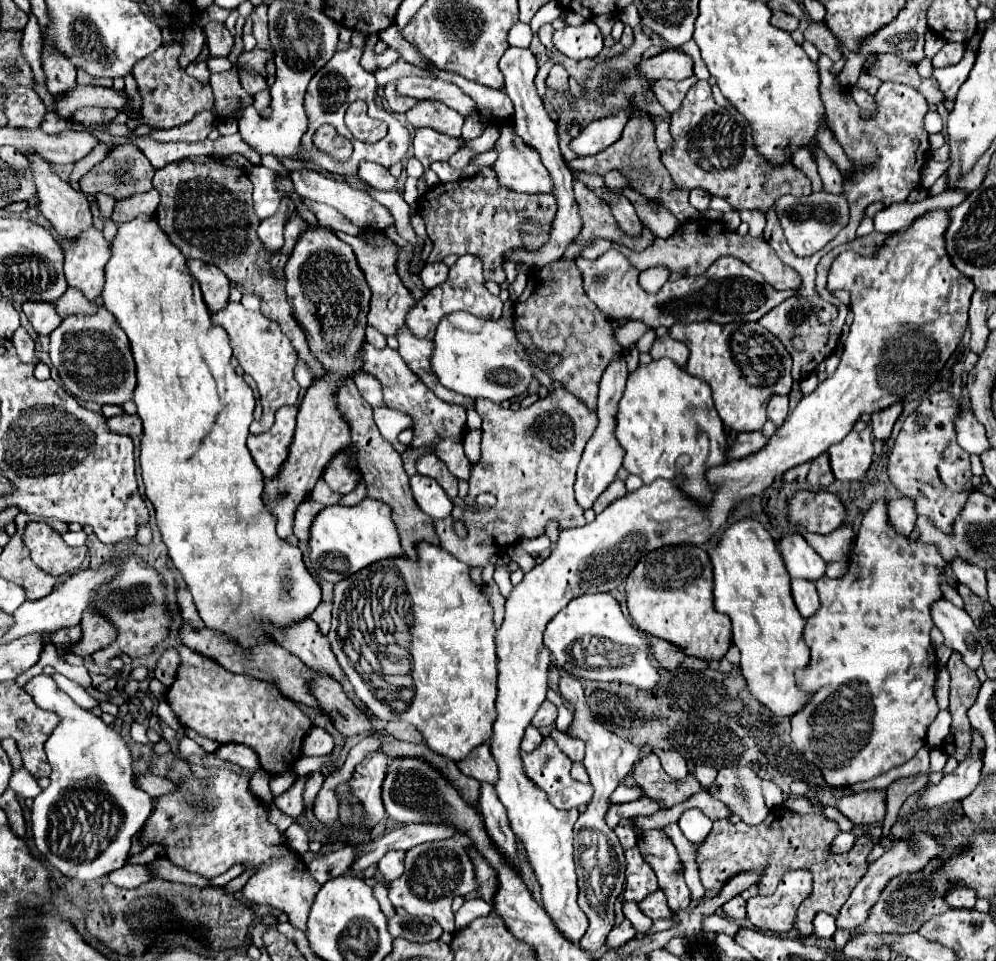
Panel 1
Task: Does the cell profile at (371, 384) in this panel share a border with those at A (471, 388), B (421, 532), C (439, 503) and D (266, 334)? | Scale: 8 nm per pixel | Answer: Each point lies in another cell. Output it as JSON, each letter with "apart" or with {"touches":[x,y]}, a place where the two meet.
{"A":"apart","B":{"touches":[360,394]},"C":"apart","D":"apart"}

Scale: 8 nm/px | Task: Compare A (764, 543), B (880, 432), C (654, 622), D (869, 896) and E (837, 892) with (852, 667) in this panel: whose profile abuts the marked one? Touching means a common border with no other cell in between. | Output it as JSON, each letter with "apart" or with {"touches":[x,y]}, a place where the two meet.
{"A":{"touches":[808,651]},"B":"apart","C":"apart","D":"apart","E":"apart"}

